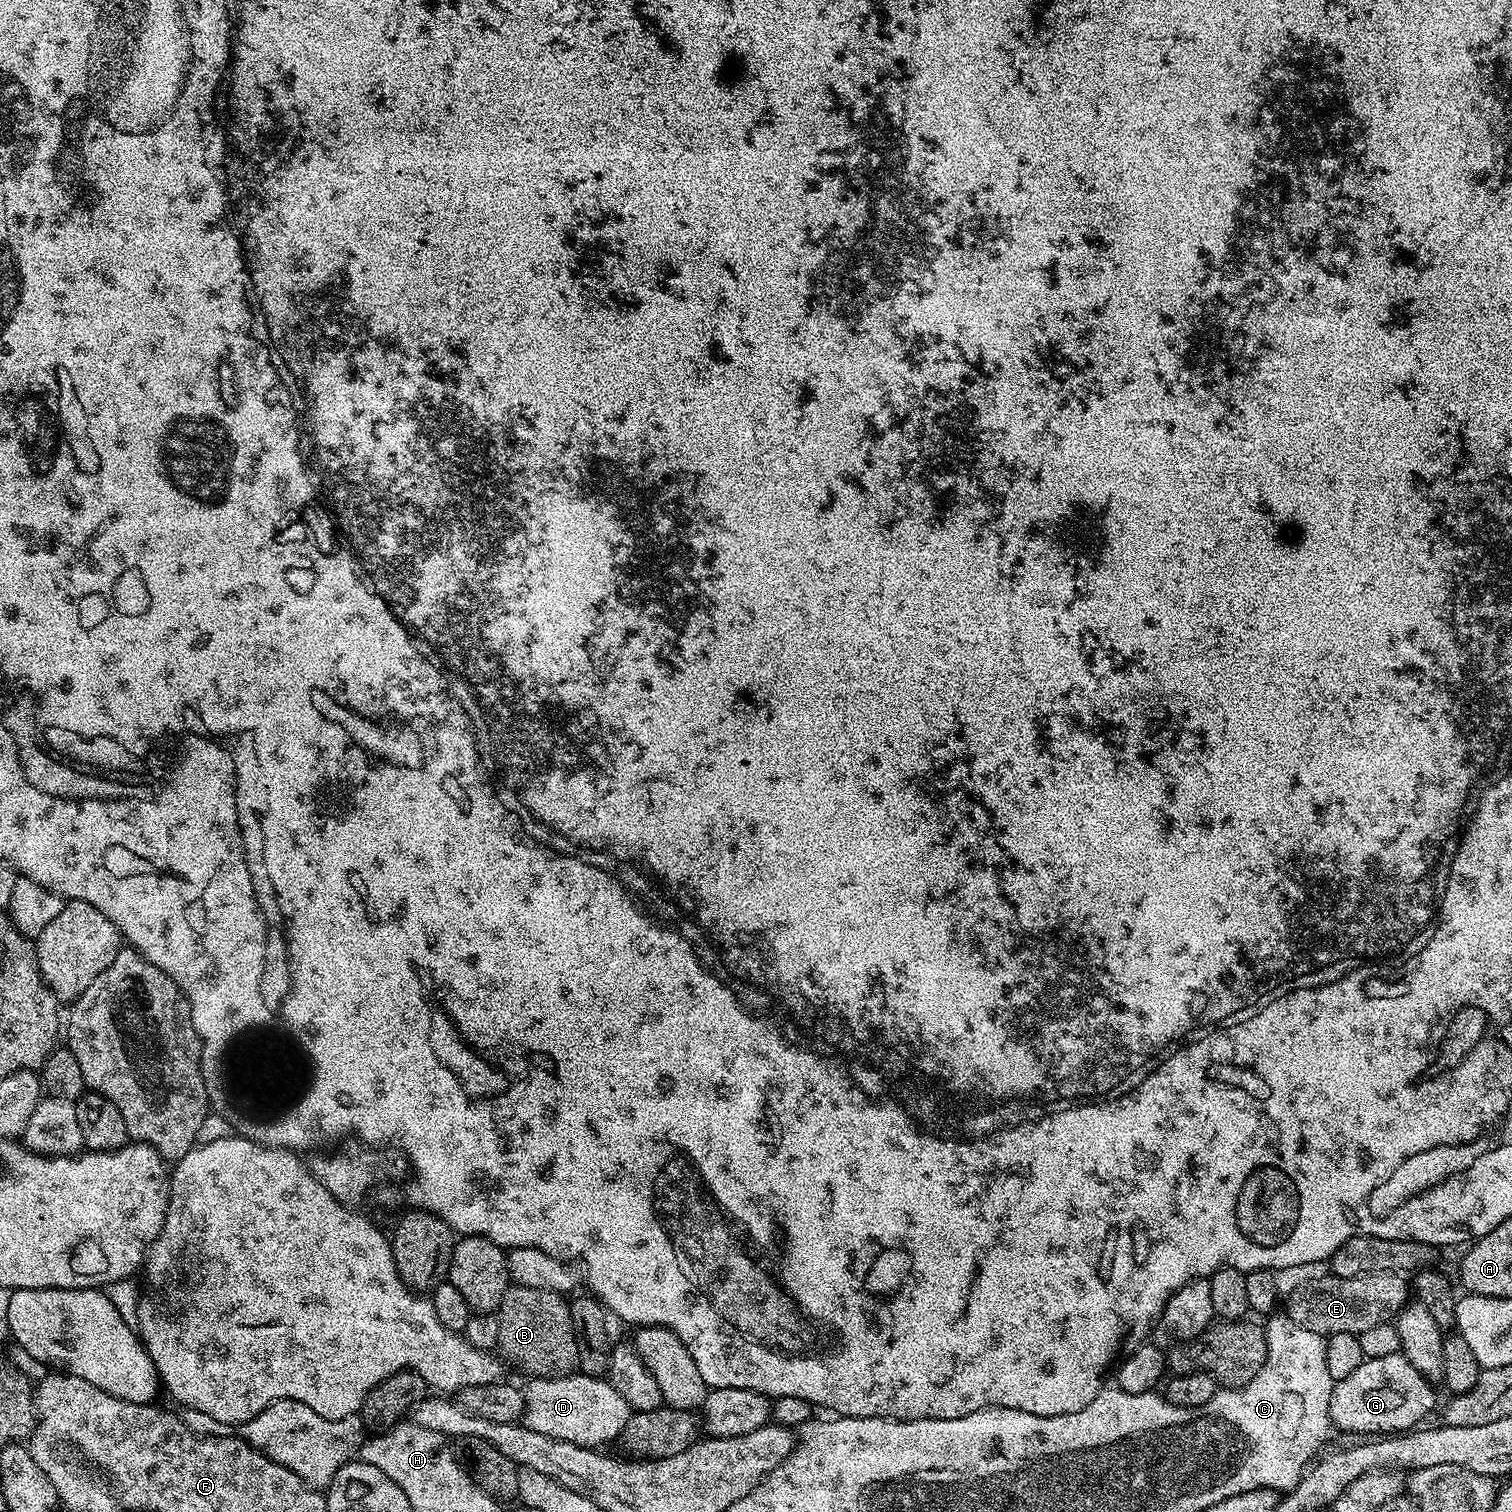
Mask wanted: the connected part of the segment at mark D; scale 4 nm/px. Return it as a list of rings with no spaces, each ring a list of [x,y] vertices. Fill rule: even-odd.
[[[573,1374],[571,1376],[545,1376],[543,1378],[532,1378],[527,1381],[528,1388],[524,1393],[524,1415],[523,1423],[530,1430],[538,1430],[538,1434],[546,1434],[555,1440],[562,1442],[574,1442],[583,1448],[599,1449],[600,1444],[607,1440],[619,1441],[621,1433],[624,1432],[626,1422],[631,1418],[633,1410],[622,1394],[609,1383],[607,1379],[599,1376],[586,1376]]]

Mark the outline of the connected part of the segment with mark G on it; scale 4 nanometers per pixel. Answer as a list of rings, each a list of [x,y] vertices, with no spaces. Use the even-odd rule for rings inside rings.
[[[1402,1354],[1364,1359],[1354,1374],[1335,1381],[1330,1398],[1332,1423],[1344,1432],[1368,1432],[1364,1434],[1396,1434],[1401,1430],[1412,1430],[1435,1406],[1436,1391]]]

